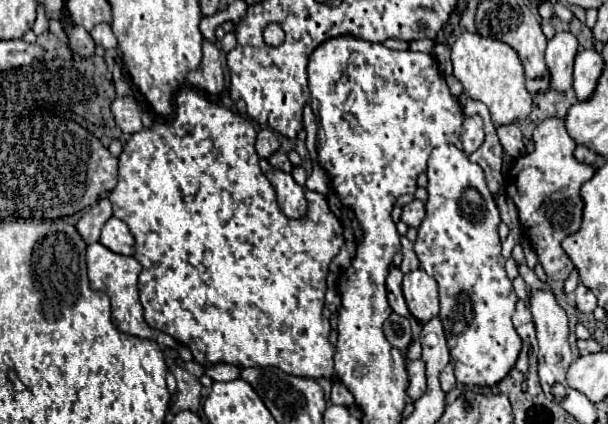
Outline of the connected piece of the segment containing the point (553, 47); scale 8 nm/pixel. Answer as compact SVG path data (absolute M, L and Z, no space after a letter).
M559 31L547 45L545 61L551 71L551 87L569 93L573 87L573 61L577 55L577 37L571 31Z

